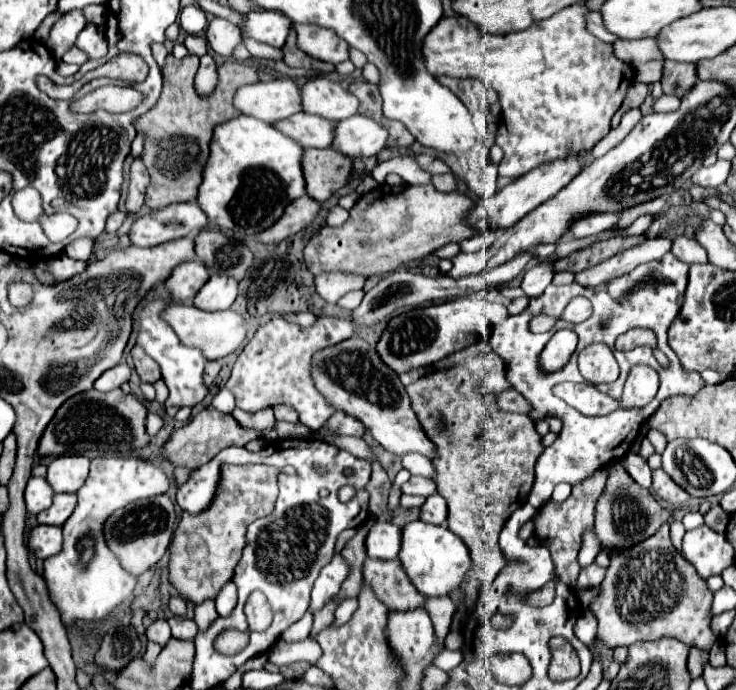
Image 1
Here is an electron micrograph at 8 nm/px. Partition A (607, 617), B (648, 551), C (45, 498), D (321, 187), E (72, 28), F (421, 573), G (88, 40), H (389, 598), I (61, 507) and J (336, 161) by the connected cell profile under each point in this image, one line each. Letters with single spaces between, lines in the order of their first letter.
A B
C
D J
E
F
G
H
I

